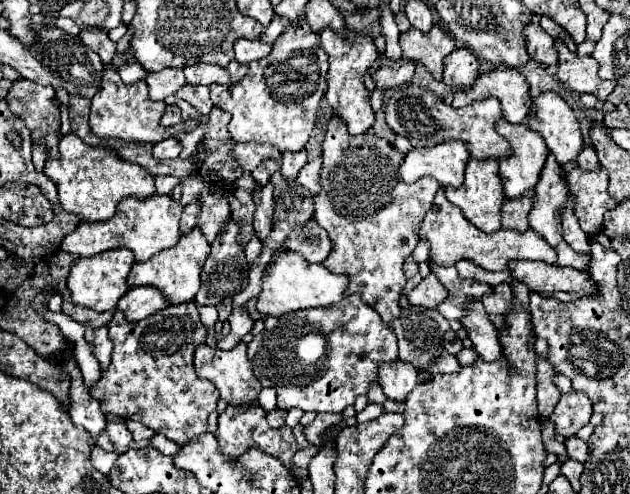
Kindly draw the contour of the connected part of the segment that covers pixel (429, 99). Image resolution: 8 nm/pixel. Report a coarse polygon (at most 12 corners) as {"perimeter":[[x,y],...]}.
{"perimeter":[[403,86],[385,122],[413,148],[443,140],[481,158],[509,156],[495,132],[495,98],[447,106],[431,90]]}

